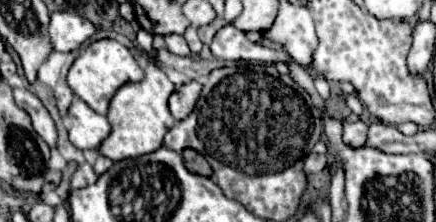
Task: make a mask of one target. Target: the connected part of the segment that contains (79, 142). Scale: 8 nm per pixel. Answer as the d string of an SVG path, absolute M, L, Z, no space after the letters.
M77 96L69 108L69 120L69 140L79 150L97 150L111 132L109 120L105 116L99 116Z

